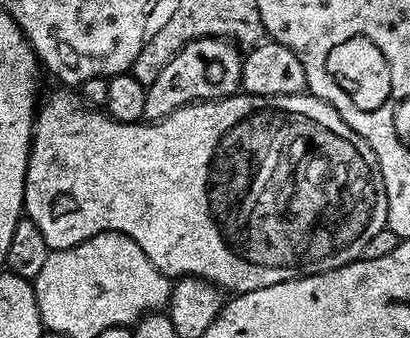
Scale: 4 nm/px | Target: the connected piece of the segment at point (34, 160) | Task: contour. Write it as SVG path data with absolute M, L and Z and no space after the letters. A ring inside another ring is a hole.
M61 91L65 92L53 92L46 100L44 97L40 101L33 122L33 144L29 148L29 165L27 166L27 174L25 175L24 215L31 222L35 222L35 226L39 226L39 231L42 232L43 238L50 250L70 248L87 238L98 236L104 232L122 232L123 235L131 238L141 247L143 254L147 254L147 258L151 258L153 265L164 276L170 278L200 276L207 283L216 284L222 290L234 288L232 291L240 294L242 292L250 292L251 290L263 290L263 286L275 286L279 282L287 282L300 276L310 276L311 274L326 272L327 270L335 270L339 266L350 264L352 260L356 260L361 256L363 246L367 246L367 242L371 242L371 238L375 238L375 234L379 234L379 230L387 227L385 222L387 218L387 194L383 186L379 162L375 158L375 150L371 150L371 146L367 146L367 142L363 142L363 138L359 138L359 134L355 134L355 130L351 130L351 126L347 126L347 122L343 122L343 118L339 118L337 111L327 102L320 100L318 96L312 94L302 94L299 96L250 96L248 94L234 94L232 96L224 96L222 100L202 100L195 104L185 104L179 110L175 110L167 118L163 118L162 120L128 124L127 122L119 122L113 119L112 116L106 114L104 111L89 107L76 91Z

